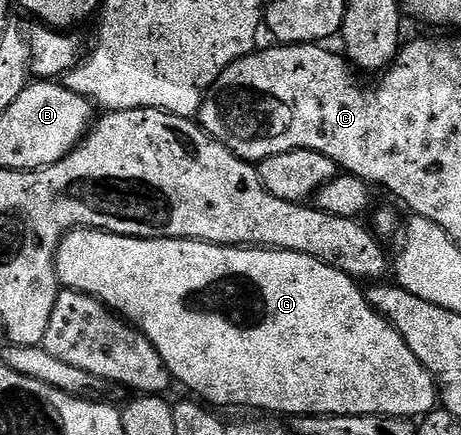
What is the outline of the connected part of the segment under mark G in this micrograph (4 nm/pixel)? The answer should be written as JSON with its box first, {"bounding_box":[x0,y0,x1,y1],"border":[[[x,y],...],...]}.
{"bounding_box":[55,228,437,418],"border":[[[76,228],[74,232],[68,232],[59,244],[55,255],[55,273],[64,289],[95,297],[143,332],[145,338],[153,342],[157,354],[161,354],[165,366],[171,372],[172,381],[179,383],[180,380],[191,391],[188,393],[208,405],[220,409],[260,408],[263,411],[260,413],[280,412],[286,418],[333,414],[385,414],[422,418],[436,411],[437,385],[429,369],[417,359],[413,350],[409,350],[409,346],[405,346],[401,334],[393,330],[391,323],[372,308],[364,289],[356,281],[312,256],[300,252],[280,252],[278,248],[206,244],[204,240],[142,240],[136,236],[115,236],[112,232],[101,232],[98,228]]]}

